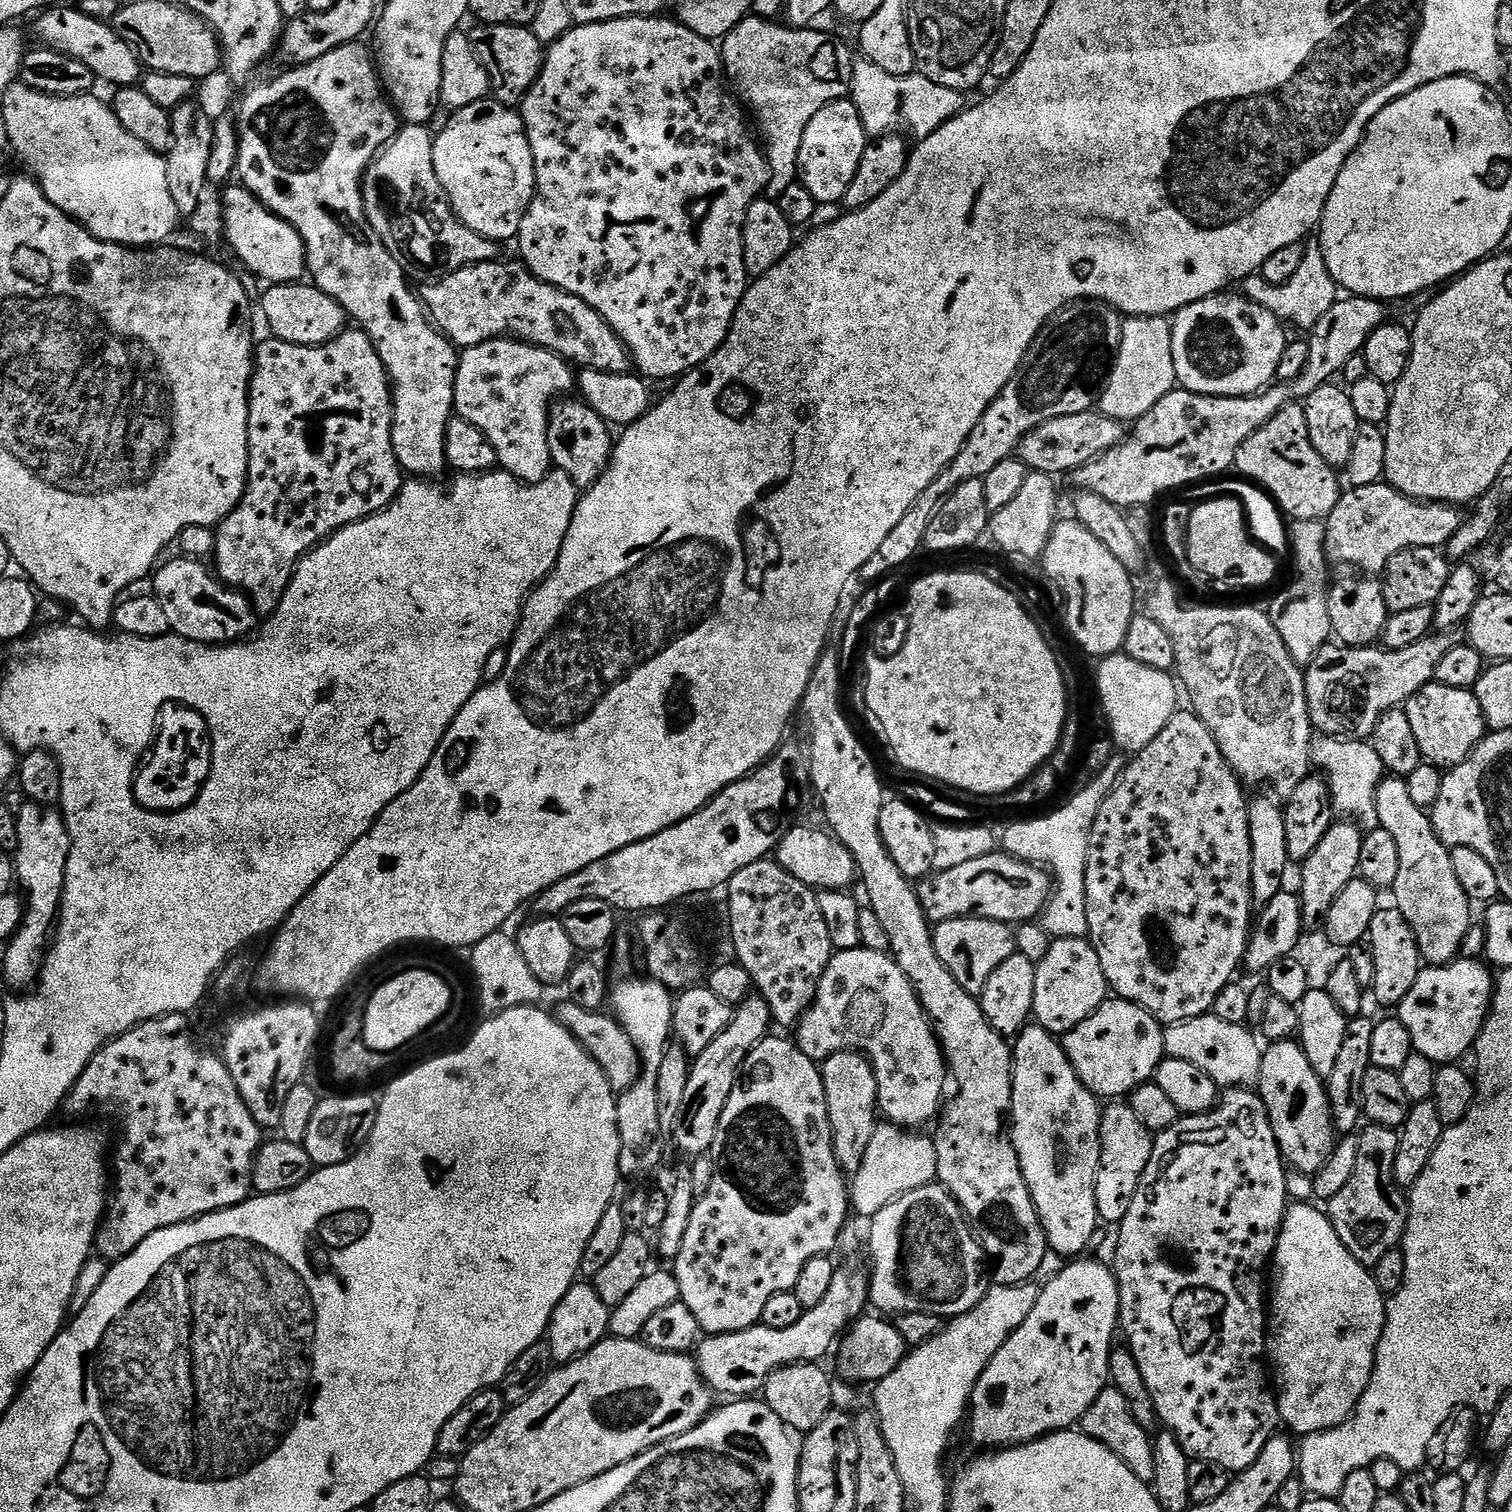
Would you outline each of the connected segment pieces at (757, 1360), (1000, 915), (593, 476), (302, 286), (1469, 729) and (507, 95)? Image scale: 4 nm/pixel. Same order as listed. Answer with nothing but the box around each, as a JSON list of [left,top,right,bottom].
[[694,1266,869,1398],[918,850,1054,926],[548,398,614,490],[258,282,346,346],[1407,683,1486,766],[471,24,546,106]]

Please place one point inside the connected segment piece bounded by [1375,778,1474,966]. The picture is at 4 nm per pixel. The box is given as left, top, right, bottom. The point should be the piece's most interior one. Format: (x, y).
(1429, 893)

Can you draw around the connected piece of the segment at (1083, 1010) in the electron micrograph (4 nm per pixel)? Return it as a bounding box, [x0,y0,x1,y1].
[1032,936,1109,1034]

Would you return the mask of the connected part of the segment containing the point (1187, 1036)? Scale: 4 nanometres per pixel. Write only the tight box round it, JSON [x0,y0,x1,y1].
[1164,1014,1264,1086]

